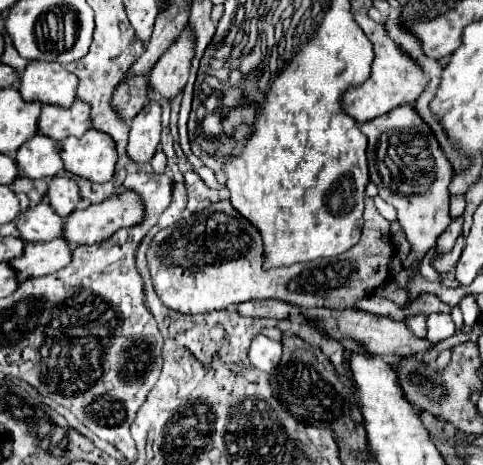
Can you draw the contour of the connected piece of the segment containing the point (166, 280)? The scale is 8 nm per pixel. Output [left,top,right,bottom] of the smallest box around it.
[146,198,392,314]

